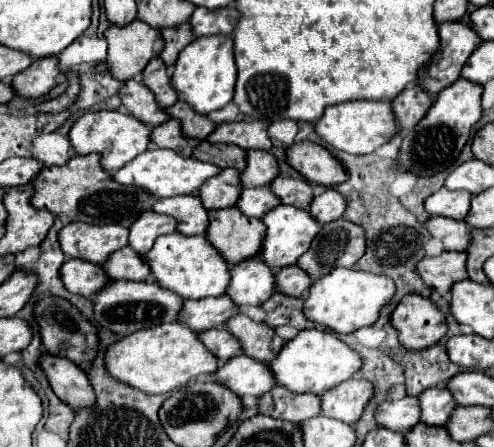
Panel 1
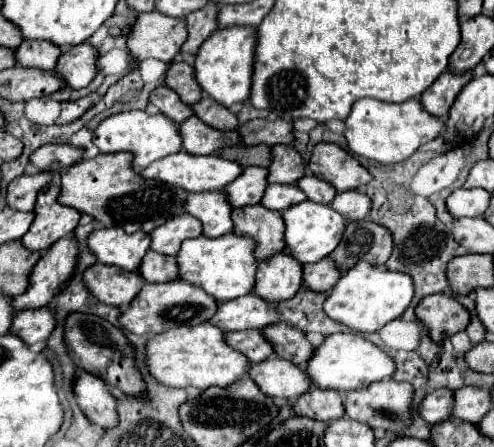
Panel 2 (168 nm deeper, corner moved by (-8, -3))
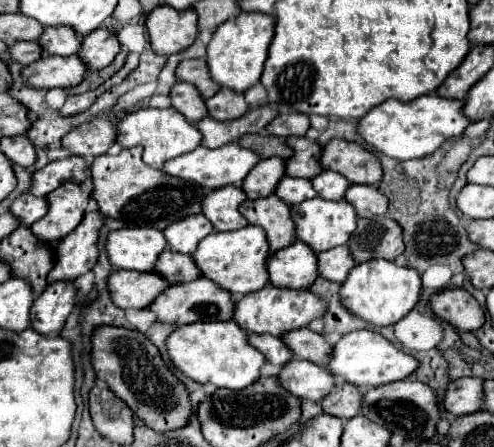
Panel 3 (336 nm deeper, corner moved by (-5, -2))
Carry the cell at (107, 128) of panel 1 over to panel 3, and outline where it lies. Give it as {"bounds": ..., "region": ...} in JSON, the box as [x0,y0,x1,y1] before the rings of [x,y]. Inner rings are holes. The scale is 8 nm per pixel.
{"bounds":[117,107,203,167],"region":[[[167,107],[167,109],[139,109],[129,113],[125,119],[119,121],[117,125],[117,143],[121,147],[135,147],[141,145],[143,151],[143,161],[151,167],[163,167],[165,161],[185,155],[201,145],[203,135],[195,125],[191,125],[177,109]]]}

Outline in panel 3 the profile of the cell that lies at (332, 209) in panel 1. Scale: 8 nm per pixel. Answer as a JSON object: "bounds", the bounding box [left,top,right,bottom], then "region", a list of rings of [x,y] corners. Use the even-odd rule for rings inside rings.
{"bounds":[345,185,389,217],"region":[[[351,185],[345,199],[357,209],[359,217],[383,215],[389,207],[389,199],[375,185]]]}

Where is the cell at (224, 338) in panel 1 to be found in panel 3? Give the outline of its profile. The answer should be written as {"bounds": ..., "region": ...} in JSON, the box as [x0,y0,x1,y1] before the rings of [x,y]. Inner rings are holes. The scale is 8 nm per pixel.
{"bounds":[249,335,295,367],"region":[[[249,335],[249,343],[253,347],[257,347],[269,363],[281,367],[285,363],[289,363],[291,359],[295,359],[295,353],[283,343],[281,337],[273,337],[273,335]]]}

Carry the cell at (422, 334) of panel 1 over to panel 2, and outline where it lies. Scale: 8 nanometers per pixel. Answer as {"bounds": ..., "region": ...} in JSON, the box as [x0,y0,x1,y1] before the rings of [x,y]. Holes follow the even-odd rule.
{"bounds":[416,294,470,342],"region":[[[432,294],[418,302],[416,318],[426,326],[428,336],[434,342],[442,342],[444,338],[464,330],[468,326],[470,314],[452,296]]]}

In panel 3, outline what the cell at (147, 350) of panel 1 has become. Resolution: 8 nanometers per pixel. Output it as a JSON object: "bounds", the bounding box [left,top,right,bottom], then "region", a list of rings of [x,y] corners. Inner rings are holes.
{"bounds":[167,321,267,389],"region":[[[197,321],[177,327],[167,339],[169,359],[175,369],[183,371],[197,383],[213,383],[215,387],[243,389],[261,377],[261,367],[267,361],[249,341],[249,333],[235,321]]]}

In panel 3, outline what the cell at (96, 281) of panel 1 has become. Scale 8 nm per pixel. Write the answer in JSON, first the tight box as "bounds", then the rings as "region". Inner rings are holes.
{"bounds":[109,271,167,309],"region":[[[117,271],[109,277],[111,299],[121,309],[147,309],[167,287],[167,279],[155,271]]]}

